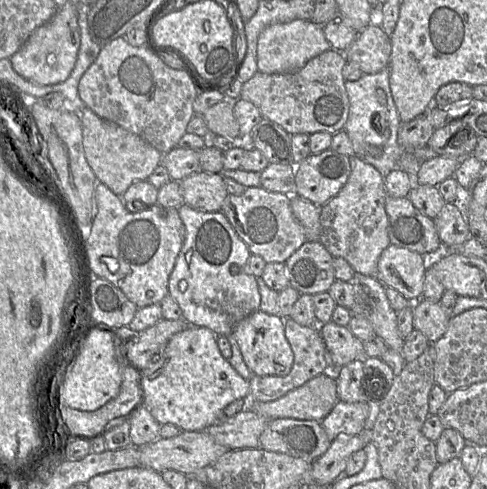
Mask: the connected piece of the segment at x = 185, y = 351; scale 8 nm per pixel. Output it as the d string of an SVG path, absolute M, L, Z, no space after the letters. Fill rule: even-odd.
M188 326L184 330L174 334L166 344L166 347L157 362L151 365L149 368L143 370L143 375L140 380L140 390L142 394L142 406L145 406L155 420L160 424L173 424L177 426L181 431L206 431L210 426L219 421L219 413L230 403L238 399L247 399L250 397L250 385L249 380L244 379L224 358L217 345L217 336L213 331L206 327Z

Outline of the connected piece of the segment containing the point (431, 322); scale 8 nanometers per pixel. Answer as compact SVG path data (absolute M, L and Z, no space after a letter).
M421 298L413 304L414 329L422 332L430 343L438 341L447 331L452 313L448 313L439 302L431 302Z

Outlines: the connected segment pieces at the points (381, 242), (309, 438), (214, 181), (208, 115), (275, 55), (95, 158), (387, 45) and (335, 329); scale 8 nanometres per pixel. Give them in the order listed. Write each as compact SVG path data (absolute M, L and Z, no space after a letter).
M357 155L350 156L350 165L347 182L337 195L320 207L319 241L333 257L344 258L355 272L376 277L379 257L391 244L385 209L388 197L385 177Z
M279 418L269 420L269 423L260 436L259 448L299 457L308 462L313 462L326 453L331 443L332 441L327 436L320 421Z
M199 171L178 181L184 203L204 212L221 211L228 196L221 173Z
M225 98L215 105L209 107L203 112L203 114L195 115L201 115L204 118L211 134L217 134L227 138L240 138L240 128L234 115L233 101L235 100L229 100Z
M296 18L286 23L271 24L266 26L258 37L256 55L258 71L267 74L294 72L330 48L322 25L312 20Z
M89 107L81 111L83 147L86 160L97 179L114 194L121 196L135 181L148 180L161 164L163 154L140 136L107 121Z
M372 23L361 30L349 48L342 53L347 62L357 64L363 74L374 74L388 68L391 50L390 36L378 23Z
M333 321L320 325L320 333L329 352L329 371L335 376L338 369L356 359L364 359L363 342L347 326Z

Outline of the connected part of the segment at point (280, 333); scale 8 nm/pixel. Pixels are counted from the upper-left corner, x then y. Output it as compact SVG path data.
M257 310L237 324L234 338L241 350L245 364L257 376L287 376L292 368L294 353L285 336L285 320L280 315Z

